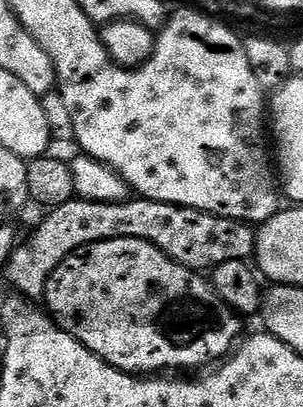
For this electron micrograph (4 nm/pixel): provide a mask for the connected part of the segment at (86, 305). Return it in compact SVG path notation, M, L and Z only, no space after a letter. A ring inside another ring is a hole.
M138 238L99 240L93 244L86 245L85 248L80 248L74 254L70 254L70 258L66 258L62 262L62 266L58 266L58 270L54 270L54 274L48 279L48 285L42 300L43 303L48 303L46 305L48 315L55 320L63 332L70 334L78 342L82 342L82 346L89 348L95 356L100 356L110 366L133 374L188 374L191 373L188 372L191 368L200 368L196 370L207 369L209 366L223 361L237 347L242 336L242 333L240 333L241 317L237 316L228 307L228 304L222 302L220 295L213 290L212 281L207 275L193 272L192 269L174 262L162 250L158 250L156 244L151 244L149 240L139 240Z

